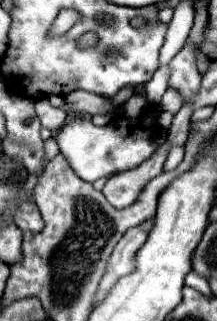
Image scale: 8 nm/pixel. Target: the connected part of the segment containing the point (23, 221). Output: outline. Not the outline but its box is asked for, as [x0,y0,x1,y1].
[16,201,44,233]

